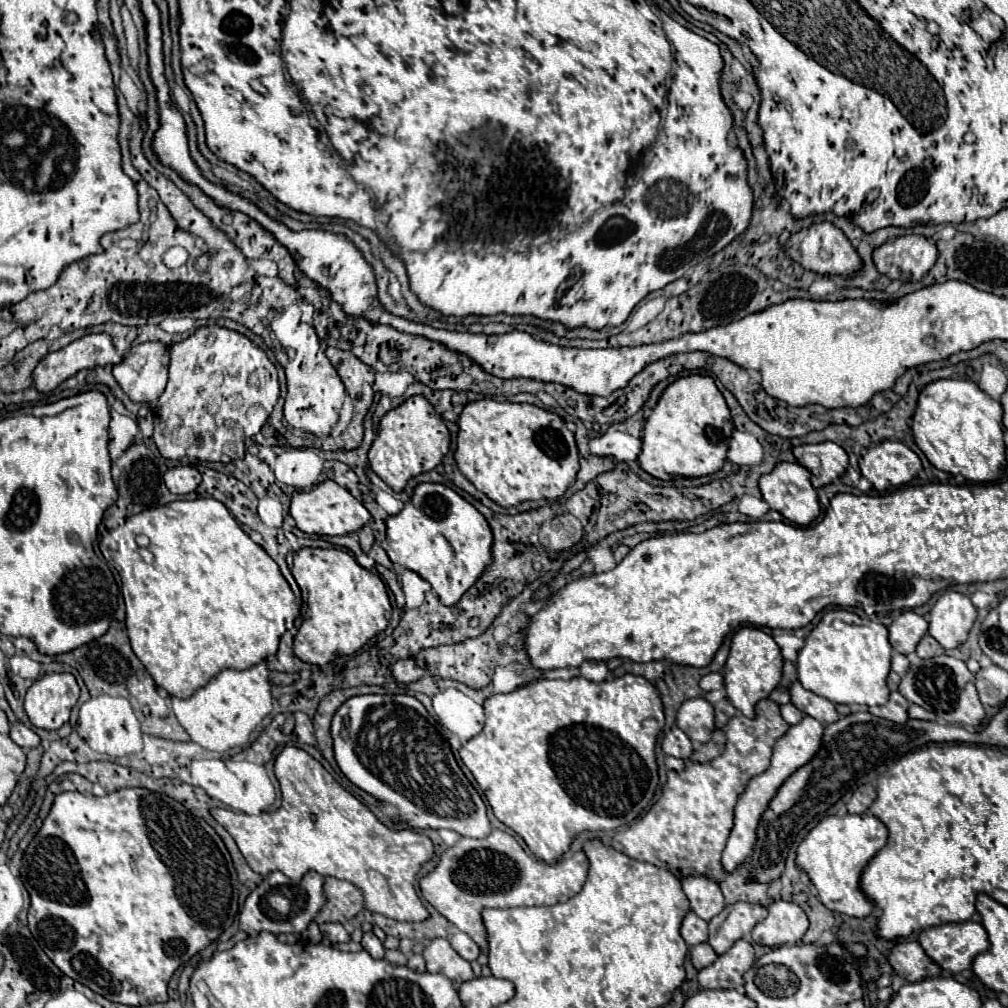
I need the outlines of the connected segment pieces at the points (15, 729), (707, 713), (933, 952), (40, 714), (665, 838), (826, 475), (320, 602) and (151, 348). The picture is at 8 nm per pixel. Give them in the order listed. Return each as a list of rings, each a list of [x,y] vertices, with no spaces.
[[[16,722],[10,726],[10,738],[22,748],[22,750],[30,750],[30,748],[36,748],[40,744],[40,738],[36,736],[34,730],[30,730],[28,726],[24,726],[22,722]]]
[[[692,698],[690,702],[684,702],[676,714],[676,724],[692,742],[708,742],[714,730],[712,704],[708,704],[704,698]]]
[[[968,920],[924,928],[918,934],[918,944],[942,970],[958,974],[970,968],[976,954],[988,950],[988,934],[980,922]]]
[[[44,674],[28,688],[24,710],[36,728],[58,730],[68,722],[78,696],[80,688],[72,674]]]
[[[762,700],[762,706],[756,708],[756,718],[746,718],[742,714],[730,718],[726,724],[726,750],[706,764],[686,762],[686,768],[680,772],[668,770],[668,780],[658,802],[652,804],[646,816],[636,820],[630,828],[616,832],[612,848],[634,860],[662,866],[676,878],[692,874],[706,876],[722,888],[724,904],[750,902],[770,906],[770,884],[750,878],[752,866],[748,860],[744,860],[734,872],[726,872],[720,858],[732,830],[734,806],[742,790],[752,776],[766,770],[776,740],[782,738],[788,728],[790,726],[780,716],[778,704],[770,700]]]
[[[834,442],[804,444],[792,448],[796,460],[812,474],[812,486],[822,488],[848,468],[848,454]]]
[[[302,548],[294,554],[292,564],[292,576],[298,582],[301,591],[302,603],[304,603],[304,620],[298,628],[298,634],[294,636],[294,654],[302,662],[310,664],[328,664],[340,656],[350,656],[358,652],[370,638],[380,634],[390,620],[392,606],[388,600],[388,592],[380,576],[372,570],[362,568],[354,556],[350,556],[344,550],[336,548]]]
[[[144,342],[132,346],[124,358],[112,366],[120,388],[134,402],[154,402],[168,380],[168,346],[162,342]]]

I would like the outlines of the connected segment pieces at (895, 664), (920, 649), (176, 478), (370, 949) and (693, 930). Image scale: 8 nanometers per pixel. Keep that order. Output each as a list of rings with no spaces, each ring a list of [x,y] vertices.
[[[898,652],[892,654],[892,670],[894,670],[894,672],[898,672],[898,674],[902,676],[902,674],[906,674],[908,666],[910,666],[910,662],[908,662],[906,656],[902,656],[902,654],[898,654]]]
[[[926,634],[926,636],[918,642],[918,646],[916,646],[916,654],[918,654],[920,658],[932,658],[932,656],[942,654],[942,652],[944,652],[942,646],[940,646],[930,634]]]
[[[176,466],[164,474],[164,482],[172,494],[188,494],[198,488],[202,476],[194,466]]]
[[[364,932],[364,936],[362,936],[362,946],[364,946],[364,950],[366,950],[372,958],[376,958],[376,960],[384,958],[382,942],[380,942],[372,932]]]
[[[688,912],[684,922],[682,922],[682,938],[688,946],[708,942],[708,924],[706,924],[706,920],[698,918],[694,912]]]

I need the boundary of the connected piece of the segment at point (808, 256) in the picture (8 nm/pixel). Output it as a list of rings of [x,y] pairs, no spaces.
[[[814,222],[808,228],[802,228],[794,234],[790,234],[788,240],[782,242],[782,250],[794,262],[798,262],[802,268],[818,272],[818,274],[852,274],[862,266],[862,262],[860,262],[856,250],[852,248],[852,244],[848,242],[848,238],[842,234],[842,230],[838,230],[830,222]]]

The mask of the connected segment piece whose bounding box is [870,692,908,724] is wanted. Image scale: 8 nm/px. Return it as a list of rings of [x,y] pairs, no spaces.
[[[890,692],[890,698],[888,698],[888,704],[884,706],[874,706],[870,708],[870,712],[878,718],[884,718],[884,720],[890,720],[890,722],[896,722],[896,724],[902,724],[908,720],[908,702],[906,698],[902,698],[902,694],[898,692]]]

